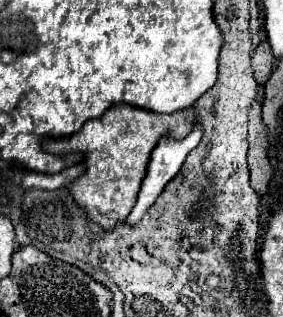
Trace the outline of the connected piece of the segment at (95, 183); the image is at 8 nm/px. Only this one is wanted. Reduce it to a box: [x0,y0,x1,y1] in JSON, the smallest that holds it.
[44,105,194,229]

